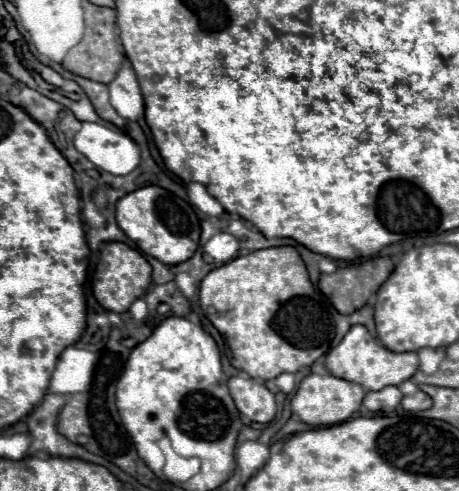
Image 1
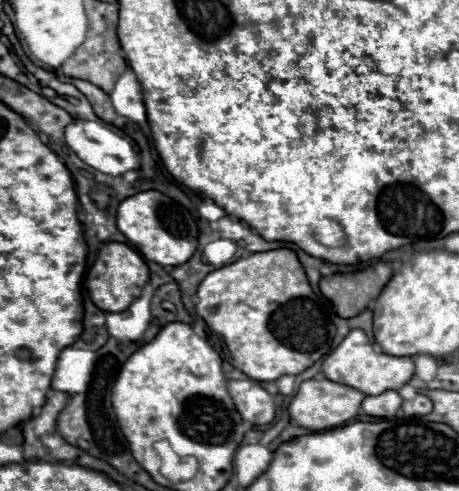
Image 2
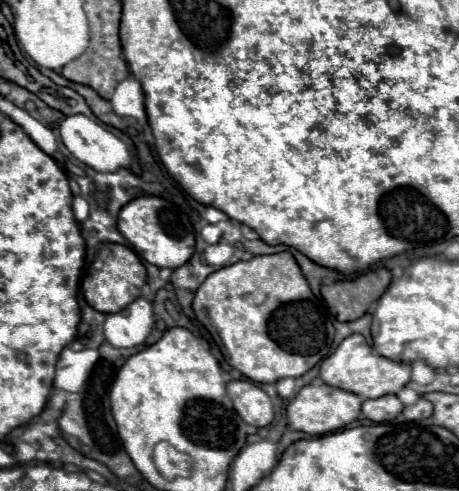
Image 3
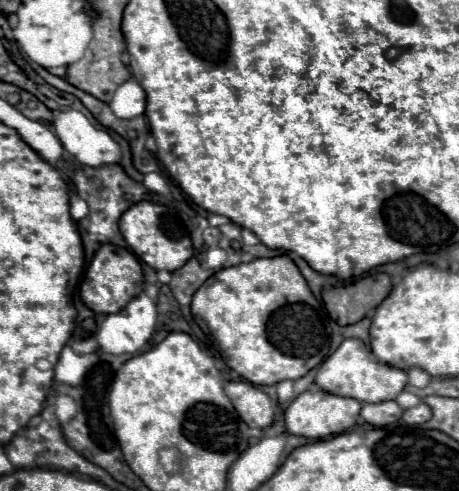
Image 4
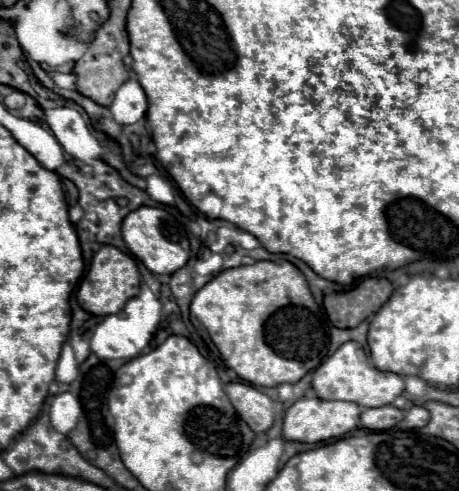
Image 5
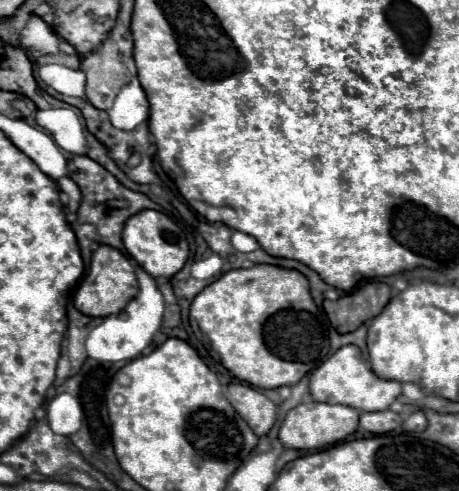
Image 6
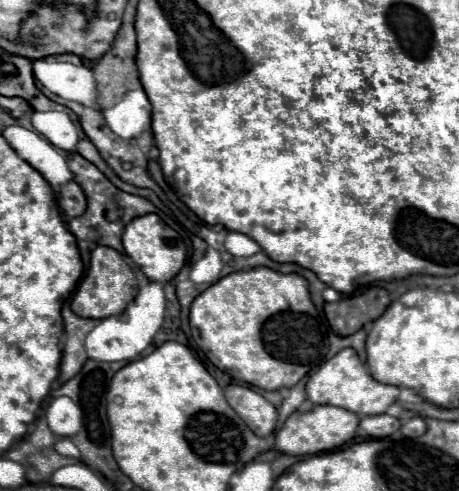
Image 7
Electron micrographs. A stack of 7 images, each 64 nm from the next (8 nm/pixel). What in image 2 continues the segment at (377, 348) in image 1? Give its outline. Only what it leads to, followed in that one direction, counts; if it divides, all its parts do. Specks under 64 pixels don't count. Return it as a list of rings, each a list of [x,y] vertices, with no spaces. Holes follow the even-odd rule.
[[[356,328],[340,342],[340,346],[334,352],[328,354],[328,358],[322,364],[322,372],[326,374],[326,378],[330,378],[334,382],[348,384],[348,386],[364,392],[366,396],[376,396],[386,390],[402,388],[414,374],[414,358],[390,356],[390,354],[382,352],[374,342],[368,340],[364,330]]]

